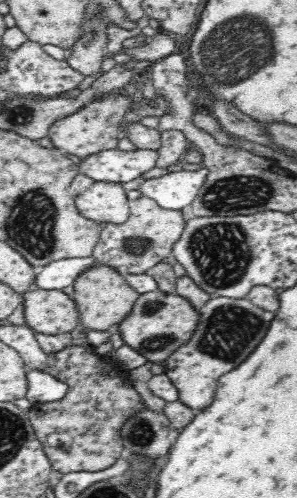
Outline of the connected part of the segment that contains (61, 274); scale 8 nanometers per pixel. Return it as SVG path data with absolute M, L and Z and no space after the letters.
M90 257L60 259L42 266L36 271L34 287L44 289L64 289L73 285L75 277L85 269L95 266L96 258Z

